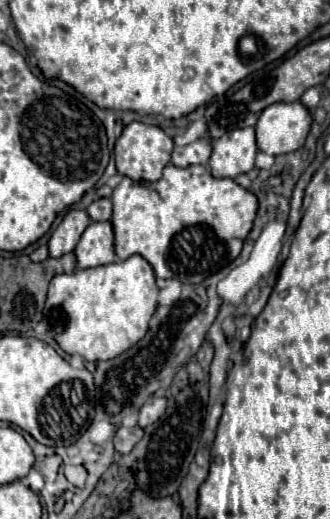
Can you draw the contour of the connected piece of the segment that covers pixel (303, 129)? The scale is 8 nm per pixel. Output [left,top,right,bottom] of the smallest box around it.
[257,101,311,155]

